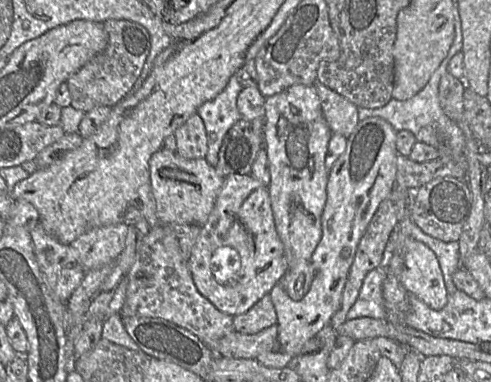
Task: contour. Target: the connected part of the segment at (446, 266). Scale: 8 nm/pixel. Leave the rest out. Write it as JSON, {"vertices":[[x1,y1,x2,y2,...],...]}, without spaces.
{"vertices":[[412,220,409,221,409,235,427,245,437,256,448,294,459,290,453,282,453,274,460,265,458,241,444,242,424,233]]}

